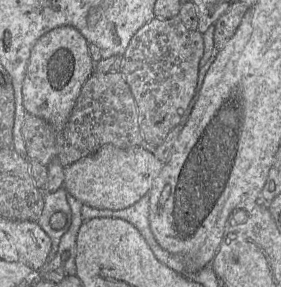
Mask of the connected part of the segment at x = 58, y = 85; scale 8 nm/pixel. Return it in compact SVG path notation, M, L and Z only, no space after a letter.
M72 26L54 28L31 49L23 82L23 106L28 114L43 119L55 130L62 130L75 106L81 88L95 71L86 38Z

